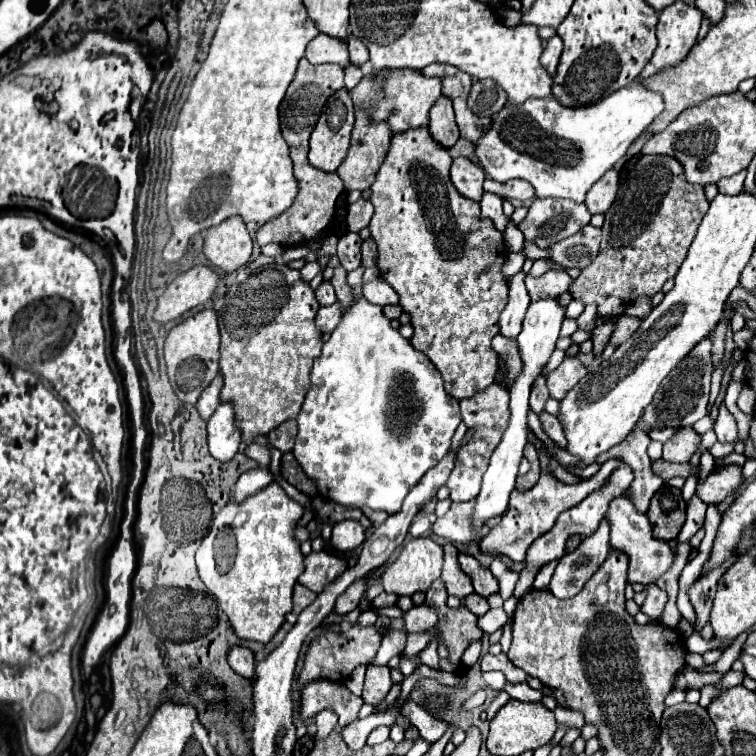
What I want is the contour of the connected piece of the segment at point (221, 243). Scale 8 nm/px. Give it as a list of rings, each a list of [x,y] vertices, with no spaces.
[[[240,216],[206,230],[204,256],[222,272],[234,272],[250,260],[252,238]]]

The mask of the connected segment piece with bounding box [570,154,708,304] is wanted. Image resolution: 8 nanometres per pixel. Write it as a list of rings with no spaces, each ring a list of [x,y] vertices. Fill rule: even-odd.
[[[642,154],[636,160],[636,164],[624,174],[618,188],[618,196],[610,206],[610,210],[604,214],[606,220],[602,226],[600,254],[572,282],[570,288],[572,298],[580,298],[584,304],[588,302],[600,304],[606,296],[618,296],[626,304],[630,304],[638,296],[654,296],[656,292],[662,290],[668,278],[676,276],[706,210],[708,210],[708,200],[704,196],[704,188],[700,184],[686,182],[684,168],[678,160],[666,154],[654,154],[654,156]]]

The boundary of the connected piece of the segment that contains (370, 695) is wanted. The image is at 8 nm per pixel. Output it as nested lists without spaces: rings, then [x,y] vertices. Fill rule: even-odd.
[[[368,666],[362,700],[370,706],[378,706],[386,698],[390,686],[392,686],[392,678],[388,666]]]

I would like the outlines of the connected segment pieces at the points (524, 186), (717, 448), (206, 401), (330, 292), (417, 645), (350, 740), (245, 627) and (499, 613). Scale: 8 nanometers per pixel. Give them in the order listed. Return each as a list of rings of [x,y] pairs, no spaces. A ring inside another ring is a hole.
[[[486,178],[484,180],[484,190],[492,192],[492,194],[498,194],[500,198],[516,198],[520,202],[526,202],[526,200],[534,200],[534,188],[532,184],[528,184],[526,180],[508,180],[508,182],[496,182],[492,178]]]
[[[716,442],[716,444],[710,448],[710,454],[712,454],[714,458],[728,456],[730,452],[734,452],[734,446],[736,446],[736,442],[726,442],[726,444],[722,444],[722,442]]]
[[[218,374],[218,376],[210,382],[210,386],[202,392],[196,408],[198,408],[198,412],[200,412],[200,416],[202,416],[204,420],[208,420],[208,418],[214,414],[214,410],[218,408],[222,388],[224,388],[224,378],[222,378],[222,374]]]
[[[324,280],[318,288],[316,288],[316,300],[322,304],[322,306],[330,306],[330,304],[336,304],[336,294],[334,294],[334,288],[328,280]]]
[[[410,634],[410,636],[408,636],[408,642],[406,642],[406,648],[404,648],[404,652],[402,652],[402,656],[404,656],[404,658],[414,658],[414,656],[424,648],[424,644],[426,644],[424,636]]]
[[[370,714],[364,719],[354,720],[348,726],[344,726],[340,730],[340,734],[346,740],[346,744],[350,746],[350,750],[358,750],[366,744],[368,734],[376,726],[392,726],[392,724],[394,724],[394,716],[374,716],[374,714]]]
[[[270,482],[266,488],[248,496],[248,500],[226,502],[214,518],[210,532],[204,536],[196,552],[198,574],[206,588],[216,596],[220,608],[226,612],[240,638],[258,640],[264,644],[270,642],[282,626],[284,616],[292,610],[292,588],[304,572],[304,554],[300,552],[300,542],[294,536],[296,524],[303,513],[303,507],[296,500],[292,500],[276,482]]]
[[[498,607],[490,609],[483,617],[479,617],[478,626],[480,626],[485,633],[491,634],[503,628],[509,619],[503,607]]]

